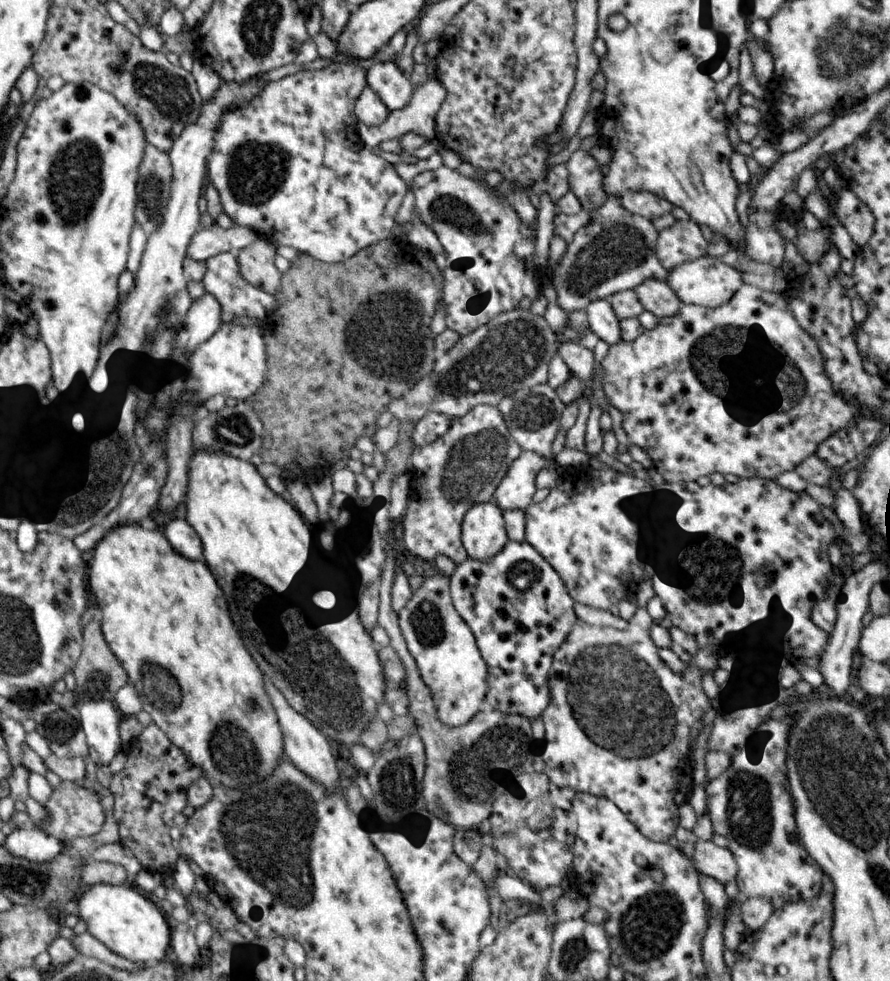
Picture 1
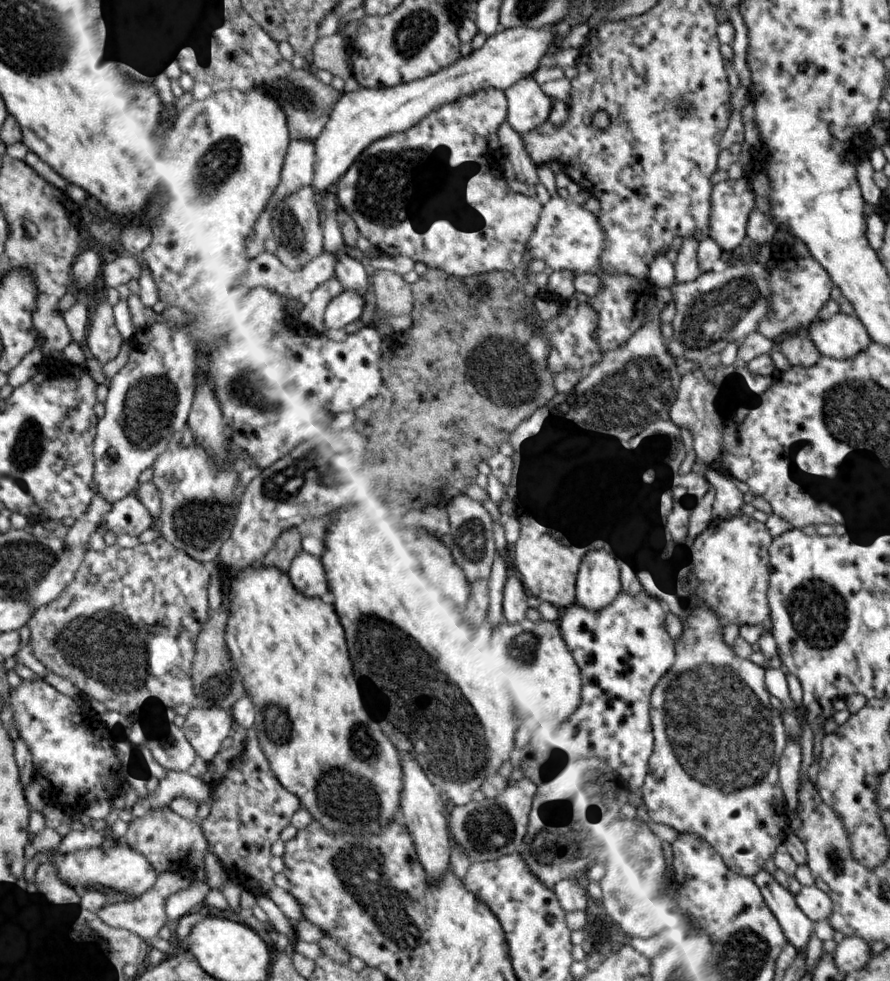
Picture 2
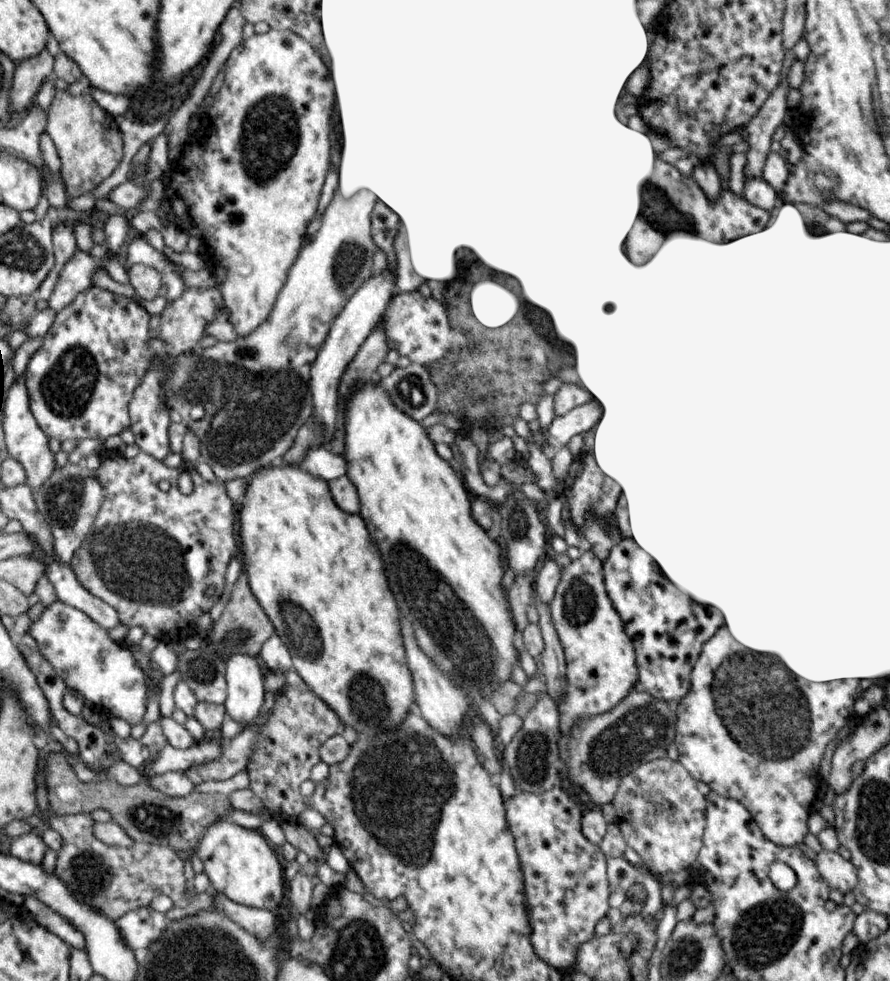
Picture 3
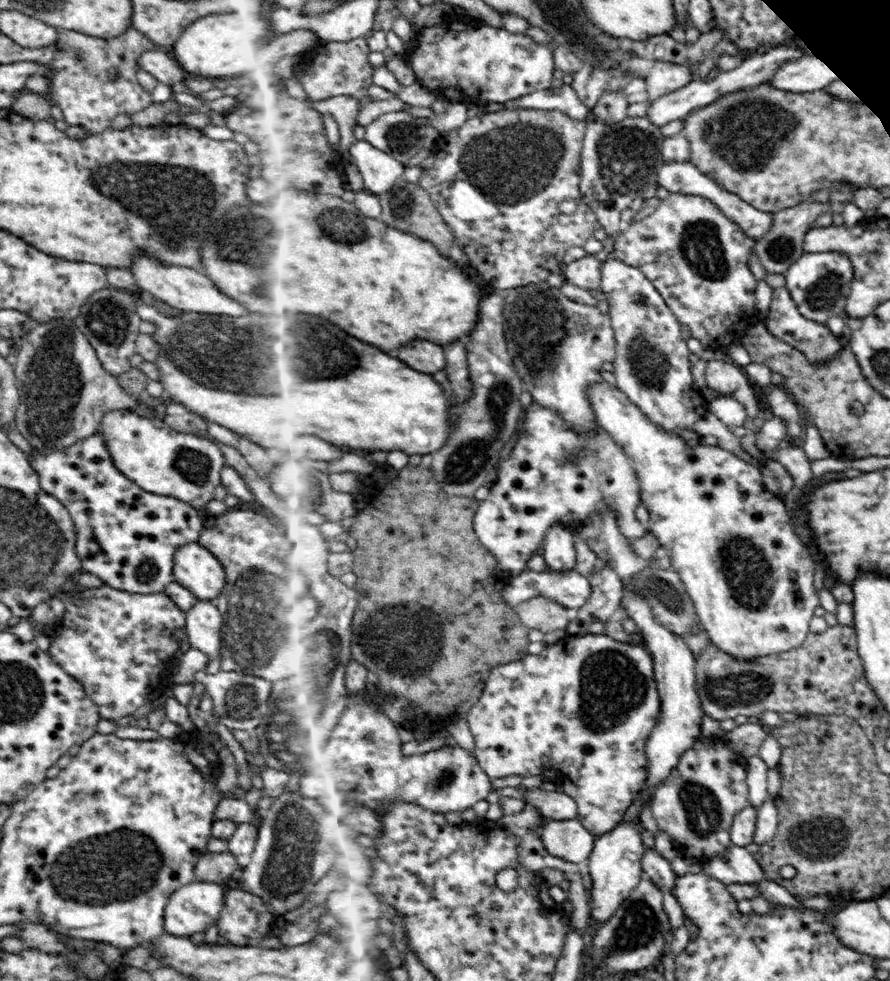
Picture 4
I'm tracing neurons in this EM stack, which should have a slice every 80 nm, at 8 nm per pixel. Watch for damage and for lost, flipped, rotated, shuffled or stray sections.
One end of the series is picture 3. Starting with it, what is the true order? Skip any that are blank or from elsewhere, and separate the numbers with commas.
3, 1, 4, 2

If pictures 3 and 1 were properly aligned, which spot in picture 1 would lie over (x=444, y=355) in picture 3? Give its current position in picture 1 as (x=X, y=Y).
(x=268, y=389)

